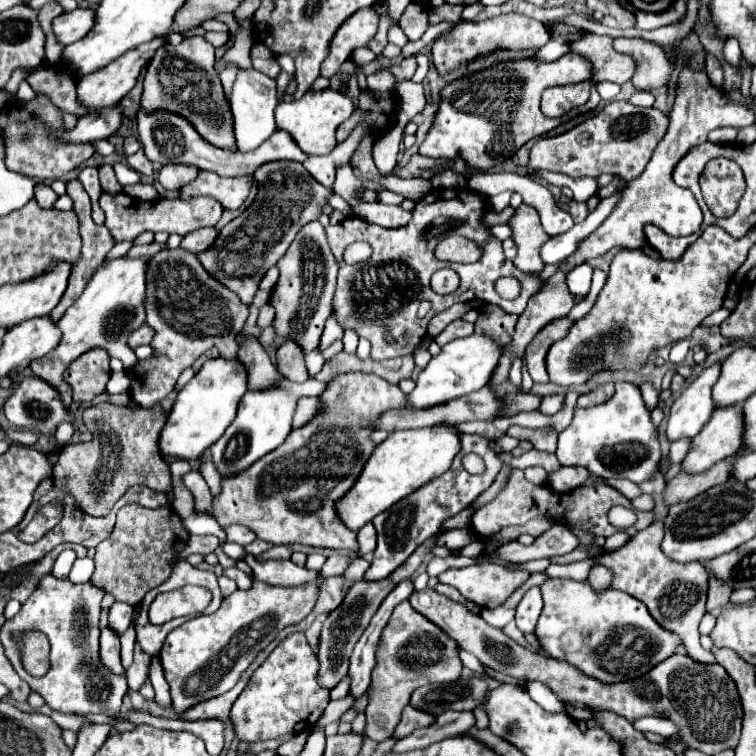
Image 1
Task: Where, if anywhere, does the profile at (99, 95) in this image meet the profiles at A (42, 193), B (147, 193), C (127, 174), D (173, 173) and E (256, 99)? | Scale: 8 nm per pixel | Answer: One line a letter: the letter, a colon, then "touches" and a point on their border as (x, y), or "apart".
A: apart
B: apart
C: apart
D: apart
E: apart

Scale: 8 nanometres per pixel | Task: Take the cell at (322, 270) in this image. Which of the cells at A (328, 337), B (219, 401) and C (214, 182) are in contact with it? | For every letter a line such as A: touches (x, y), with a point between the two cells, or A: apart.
A: touches (323, 330)
B: apart
C: apart

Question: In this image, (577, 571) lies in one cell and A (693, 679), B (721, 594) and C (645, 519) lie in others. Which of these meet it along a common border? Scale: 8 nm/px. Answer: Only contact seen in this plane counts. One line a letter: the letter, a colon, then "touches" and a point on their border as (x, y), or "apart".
A: touches (698, 661)
B: touches (707, 593)
C: touches (641, 529)

